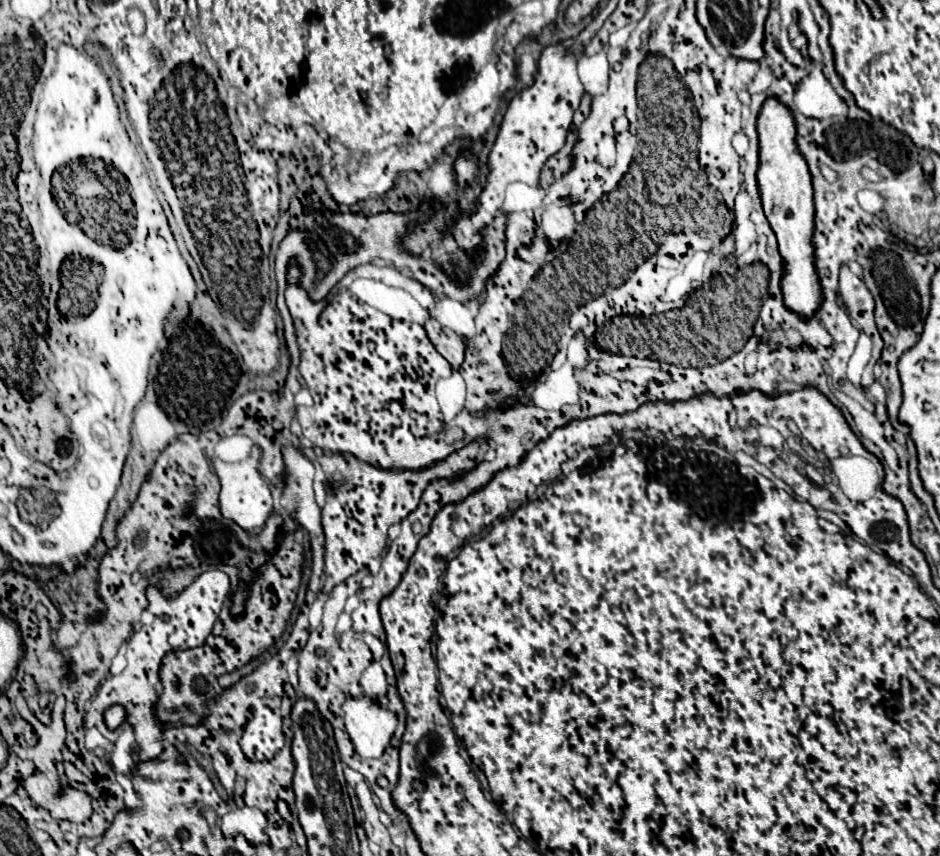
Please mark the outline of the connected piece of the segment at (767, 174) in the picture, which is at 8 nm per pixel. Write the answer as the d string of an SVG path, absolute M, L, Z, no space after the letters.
M769 96L757 118L759 132L759 194L763 202L765 216L777 236L779 254L783 260L783 276L781 276L781 292L787 310L797 314L803 320L809 320L819 310L823 302L823 286L815 268L815 204L813 204L813 182L811 172L807 168L807 160L803 160L795 136L795 118L793 112L779 102L775 96Z

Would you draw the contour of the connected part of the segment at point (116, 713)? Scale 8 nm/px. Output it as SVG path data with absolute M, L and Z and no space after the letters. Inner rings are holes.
M113 704L111 708L105 710L103 718L105 718L107 728L109 728L109 730L115 730L115 728L119 728L121 724L127 722L127 710L125 710L121 704Z

